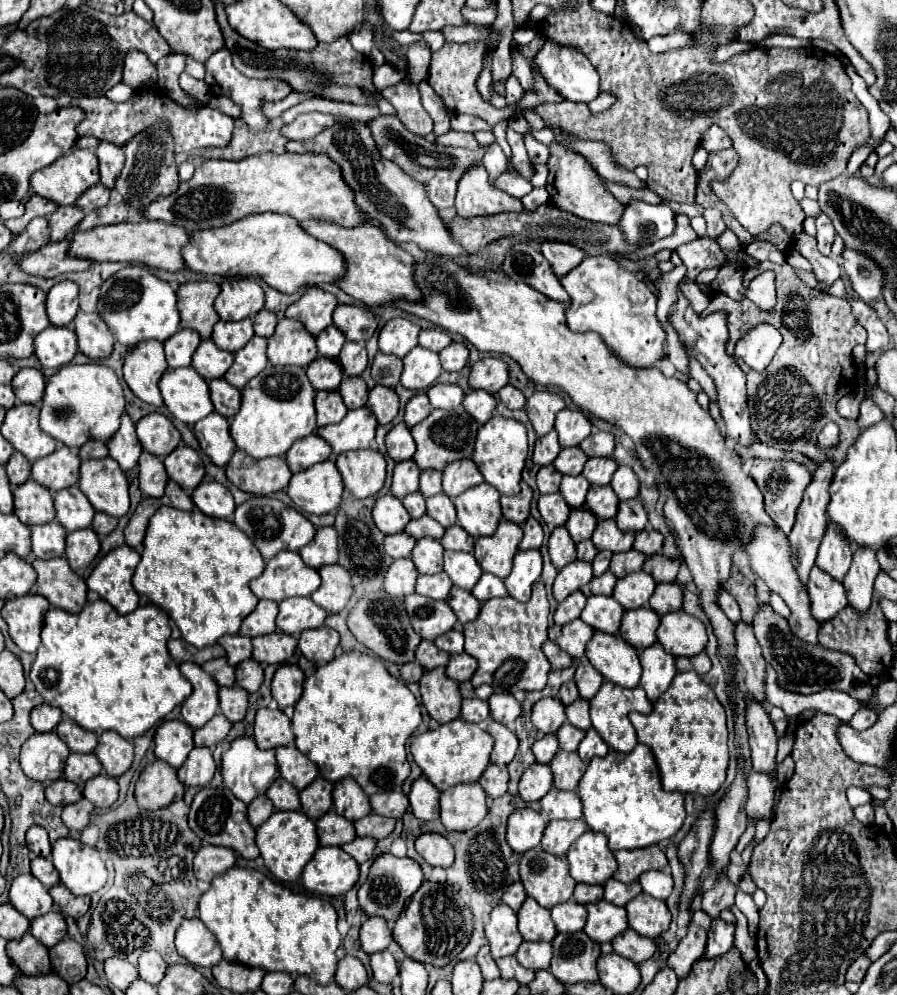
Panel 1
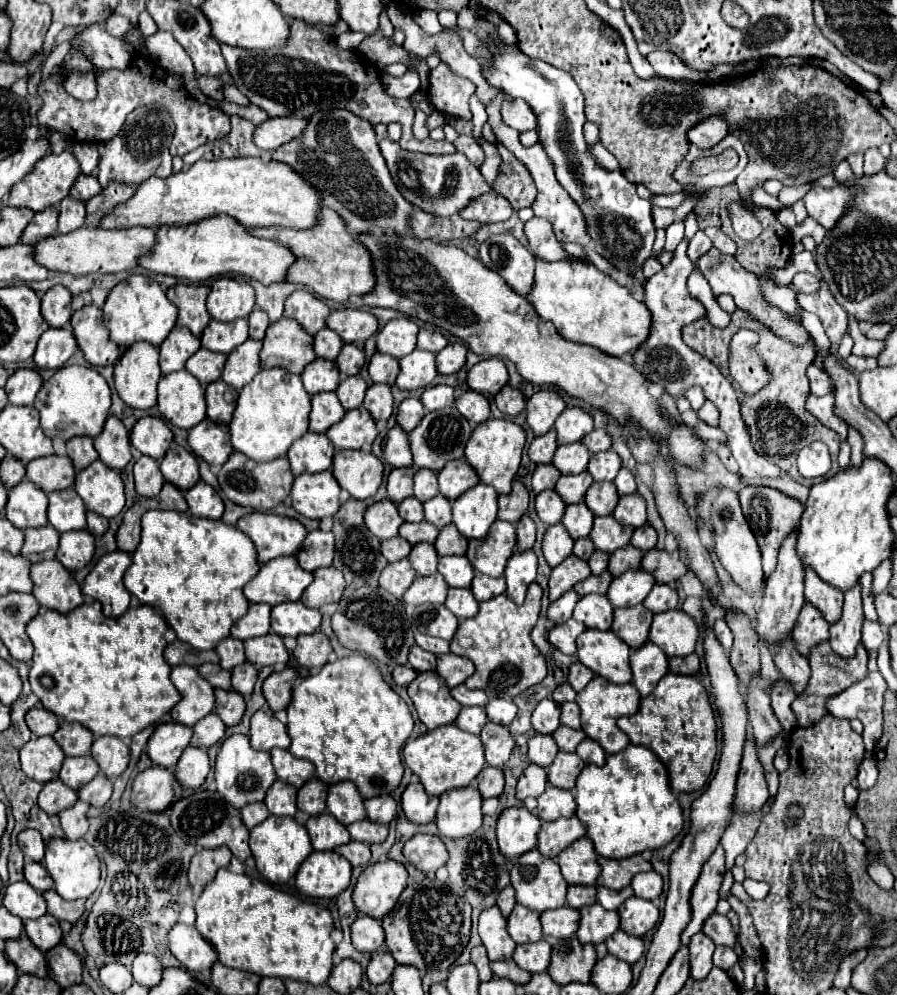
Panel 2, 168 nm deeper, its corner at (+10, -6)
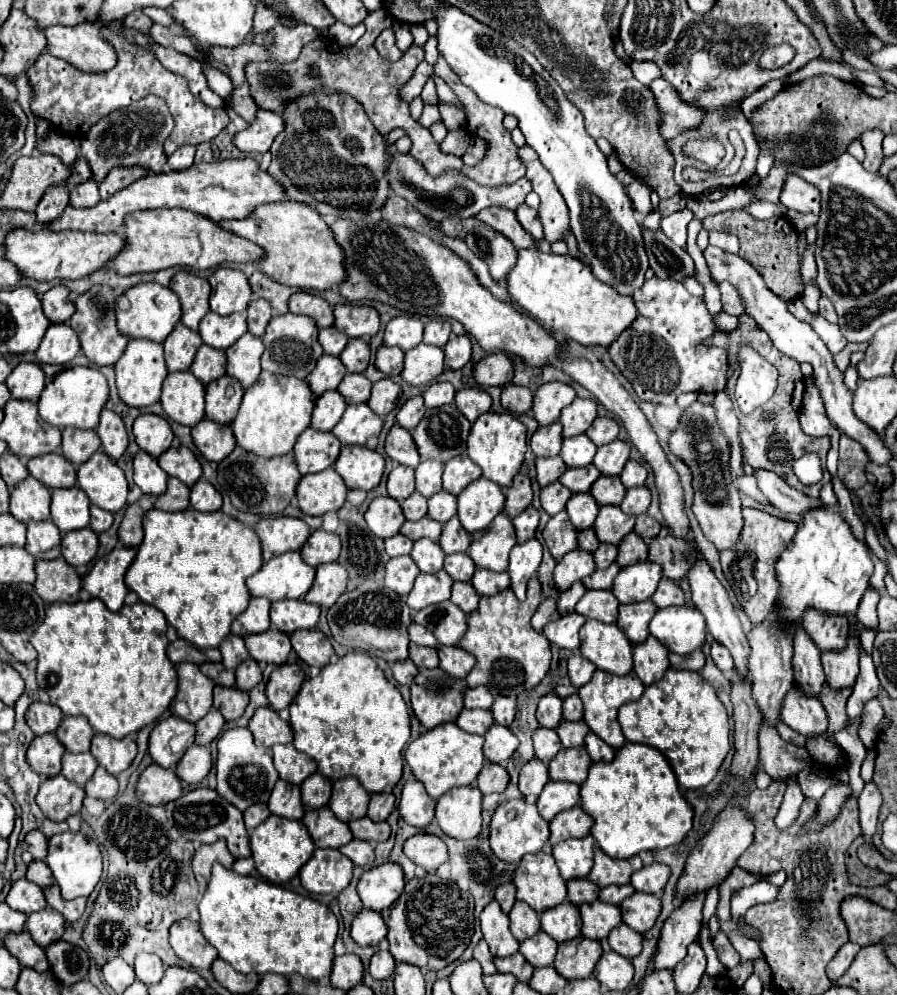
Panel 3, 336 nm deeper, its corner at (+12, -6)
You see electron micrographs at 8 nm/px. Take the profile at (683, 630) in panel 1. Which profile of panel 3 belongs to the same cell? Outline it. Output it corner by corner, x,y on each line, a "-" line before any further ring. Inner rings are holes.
666,607
658,609
650,621
650,633
664,647
678,655
688,655
700,649
706,639
704,617
696,609

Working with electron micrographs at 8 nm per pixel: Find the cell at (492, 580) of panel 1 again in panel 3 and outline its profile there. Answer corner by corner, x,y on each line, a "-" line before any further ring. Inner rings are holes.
476,569
474,577
472,577
472,585
478,595
496,595
510,587
510,579
506,573

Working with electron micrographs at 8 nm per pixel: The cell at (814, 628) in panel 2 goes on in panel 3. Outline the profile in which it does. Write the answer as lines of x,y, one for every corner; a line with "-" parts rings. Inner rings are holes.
800,627
794,635
794,681
810,695
818,697
822,683
824,683
824,671
820,663
820,649
816,643
812,643
812,637

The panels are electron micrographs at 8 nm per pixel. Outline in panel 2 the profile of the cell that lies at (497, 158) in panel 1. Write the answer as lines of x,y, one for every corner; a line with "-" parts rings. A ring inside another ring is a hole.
458,135
456,137
456,141
454,141
454,147
456,147
456,151
462,151
462,155
466,155
466,159
470,161
470,163
474,163
476,167
482,163
482,159
484,159
484,153
482,153
482,149
480,149
480,145
472,139
472,137
464,137
464,135

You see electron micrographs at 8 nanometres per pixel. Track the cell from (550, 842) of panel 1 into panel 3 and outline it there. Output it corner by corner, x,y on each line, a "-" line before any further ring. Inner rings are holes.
580,805
572,807
570,811
562,811
550,821
550,845
572,837
586,837
592,827
592,817
582,811

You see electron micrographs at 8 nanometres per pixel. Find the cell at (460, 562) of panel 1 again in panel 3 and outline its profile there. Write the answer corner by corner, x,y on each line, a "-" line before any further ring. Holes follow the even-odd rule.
454,553
454,555
446,555
444,559
444,571
454,579
454,581
470,581
476,565
472,563
468,553

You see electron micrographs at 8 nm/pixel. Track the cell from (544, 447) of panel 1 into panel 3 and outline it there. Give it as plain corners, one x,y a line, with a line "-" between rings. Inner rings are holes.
552,423
548,427
538,427
530,437
530,447
536,457
556,457
562,447
562,427
560,423

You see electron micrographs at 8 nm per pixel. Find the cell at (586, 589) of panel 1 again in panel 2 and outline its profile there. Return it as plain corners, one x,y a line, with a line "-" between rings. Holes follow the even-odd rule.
604,571
602,575
590,575
588,579
584,579
582,583
578,583
576,587
574,587
574,591
580,595
580,597
584,597
584,595
588,595
588,593
606,593
608,591
608,587
610,587
610,581
612,581
614,577
610,577
610,571

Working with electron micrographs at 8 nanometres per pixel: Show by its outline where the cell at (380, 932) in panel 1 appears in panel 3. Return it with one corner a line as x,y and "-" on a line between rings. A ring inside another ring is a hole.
362,909
354,921
352,921
352,939
362,945
378,945
386,937
386,925
382,921
382,915
376,911

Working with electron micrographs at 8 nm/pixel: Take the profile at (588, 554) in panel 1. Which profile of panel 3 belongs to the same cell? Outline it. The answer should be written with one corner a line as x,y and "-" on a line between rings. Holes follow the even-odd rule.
592,529
578,533
578,547
580,547
580,549
584,549
584,551
588,551
588,553
594,553
598,545
600,545
600,541
596,539
596,535
594,535

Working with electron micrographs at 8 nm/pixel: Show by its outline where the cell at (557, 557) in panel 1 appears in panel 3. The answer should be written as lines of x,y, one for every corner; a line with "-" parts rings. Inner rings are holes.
564,511
550,517
542,535
544,535
544,541
546,541
554,559
560,559
562,555
566,555
568,551
578,547
576,531
572,529
572,523
568,521
568,515

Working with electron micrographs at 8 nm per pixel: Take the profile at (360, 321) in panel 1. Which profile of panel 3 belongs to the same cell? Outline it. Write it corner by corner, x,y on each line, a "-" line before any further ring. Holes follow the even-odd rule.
340,303
334,307
334,327
348,337
370,339
378,333
380,315
370,305

